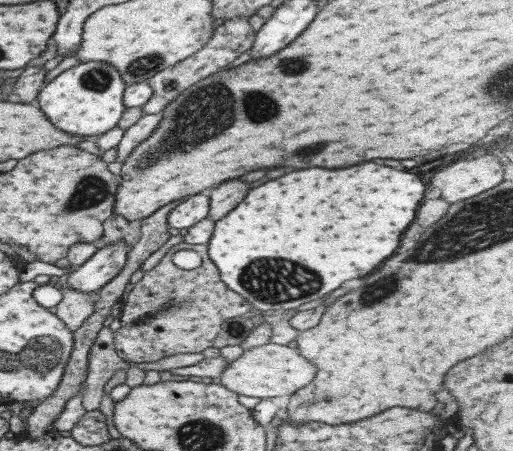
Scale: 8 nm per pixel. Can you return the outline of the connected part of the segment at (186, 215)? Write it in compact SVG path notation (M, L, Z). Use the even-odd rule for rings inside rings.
M201 194L181 199L167 214L167 225L173 229L187 229L205 218L209 211L209 197Z

